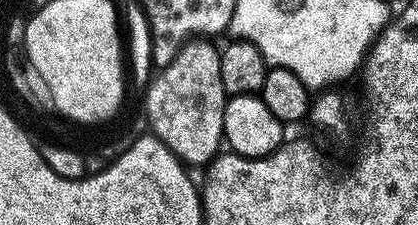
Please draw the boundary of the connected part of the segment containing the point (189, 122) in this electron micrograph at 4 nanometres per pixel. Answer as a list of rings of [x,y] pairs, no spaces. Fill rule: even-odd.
[[[190,43],[181,49],[166,69],[160,70],[150,80],[145,94],[144,116],[148,118],[148,128],[152,136],[157,137],[169,148],[172,153],[186,166],[208,166],[213,158],[218,156],[223,149],[223,111],[227,94],[223,87],[223,75],[219,75],[220,48],[213,43]]]

